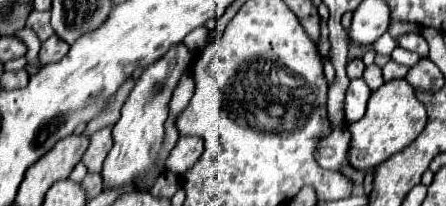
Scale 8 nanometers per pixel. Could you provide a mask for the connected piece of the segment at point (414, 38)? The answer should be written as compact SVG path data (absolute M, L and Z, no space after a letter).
M420 33L402 35L398 39L398 45L404 47L404 49L408 49L408 51L416 51L420 57L426 57L428 55L428 43L426 43L426 39Z

